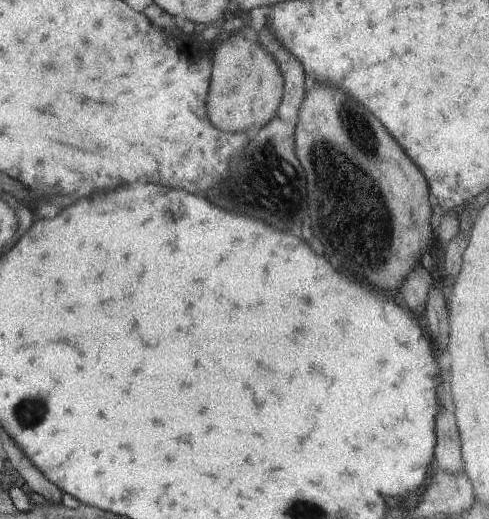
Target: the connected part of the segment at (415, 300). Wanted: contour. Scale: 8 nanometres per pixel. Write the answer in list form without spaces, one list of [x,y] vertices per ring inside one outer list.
[[[421,263],[416,264],[407,275],[402,287],[402,297],[412,313],[424,313],[429,293],[433,287],[434,279]]]

